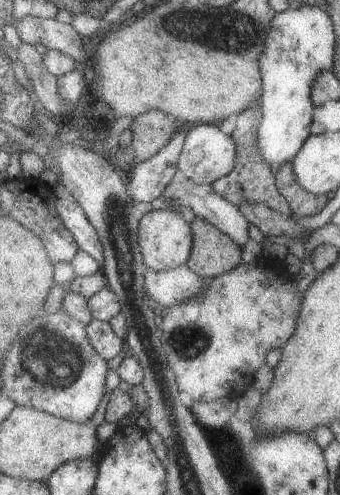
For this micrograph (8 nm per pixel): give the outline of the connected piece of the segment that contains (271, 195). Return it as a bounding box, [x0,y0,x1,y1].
[211,99,292,216]

